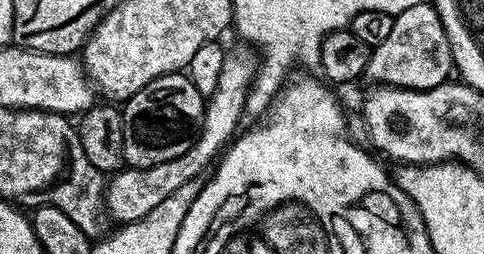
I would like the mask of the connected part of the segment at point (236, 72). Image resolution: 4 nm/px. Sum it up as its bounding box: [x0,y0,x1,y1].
[106,43,259,224]

